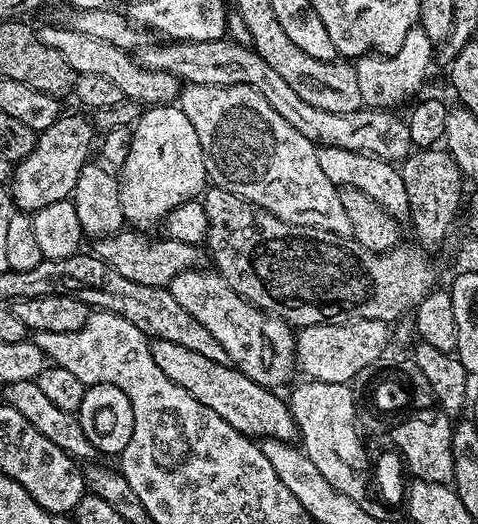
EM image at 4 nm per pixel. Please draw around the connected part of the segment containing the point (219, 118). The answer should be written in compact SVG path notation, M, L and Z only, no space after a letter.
M187 85L180 92L177 104L189 115L189 123L193 123L197 139L201 139L201 151L207 157L207 175L214 188L229 191L277 215L285 223L351 237L349 215L341 207L339 189L321 172L321 163L317 163L318 148L297 127L289 127L256 89L248 85Z

